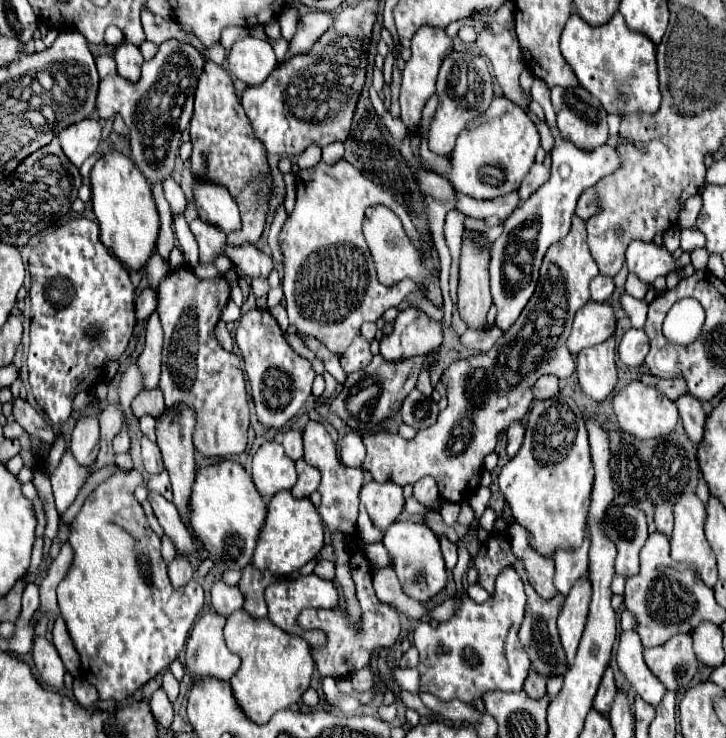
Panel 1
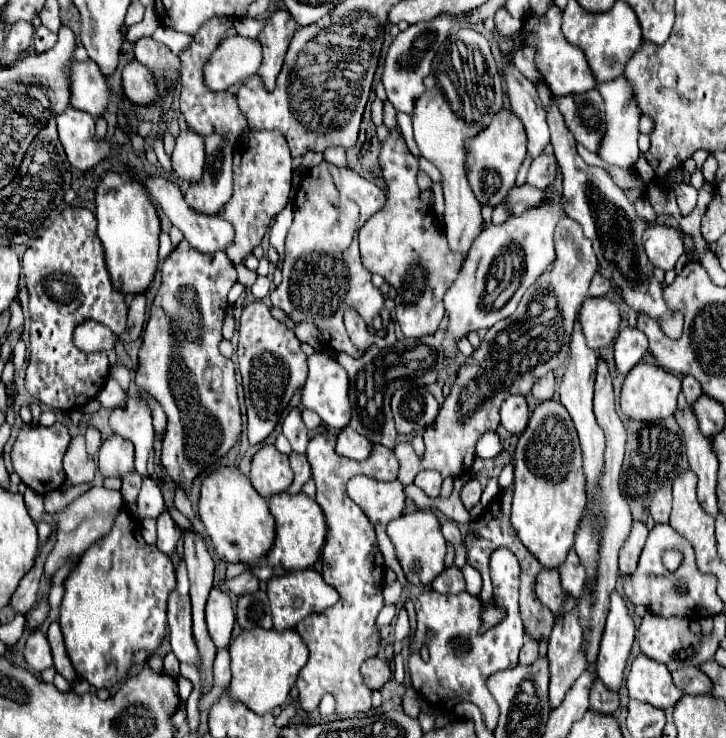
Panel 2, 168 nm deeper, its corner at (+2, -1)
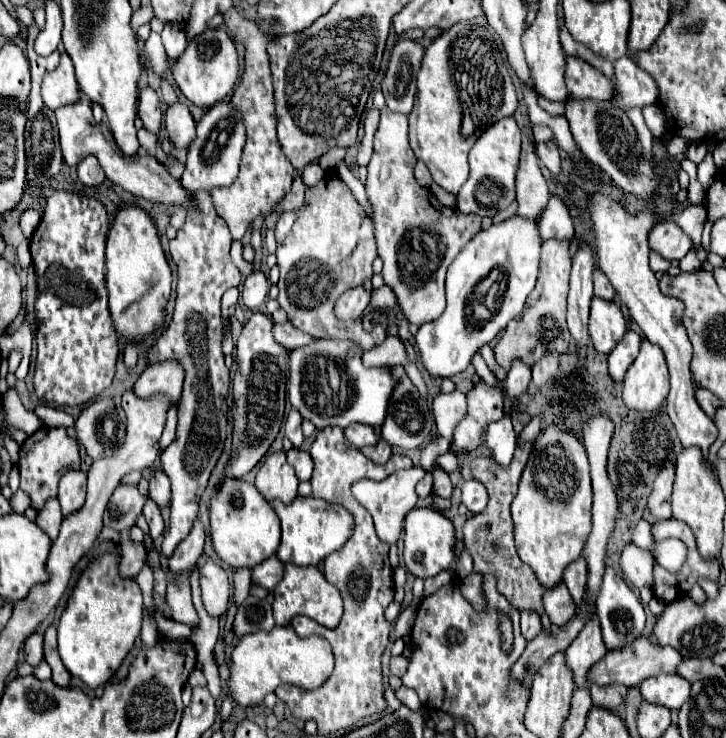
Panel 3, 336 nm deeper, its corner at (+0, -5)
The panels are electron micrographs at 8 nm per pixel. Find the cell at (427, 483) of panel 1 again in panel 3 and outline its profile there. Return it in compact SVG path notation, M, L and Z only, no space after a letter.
M435 466L431 470L431 476L433 476L433 494L437 494L441 498L449 498L453 492L453 484L451 484L449 474L443 468Z

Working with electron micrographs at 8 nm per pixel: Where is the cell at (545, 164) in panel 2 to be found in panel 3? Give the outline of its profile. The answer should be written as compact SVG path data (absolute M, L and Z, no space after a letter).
M553 140L547 144L537 144L537 156L551 174L557 176L561 172L561 156L559 156L559 148Z

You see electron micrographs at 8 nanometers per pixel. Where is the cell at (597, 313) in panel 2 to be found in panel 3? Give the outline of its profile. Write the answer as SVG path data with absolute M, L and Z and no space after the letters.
M593 298L589 316L589 336L597 352L609 354L623 338L627 326L621 308L615 302Z

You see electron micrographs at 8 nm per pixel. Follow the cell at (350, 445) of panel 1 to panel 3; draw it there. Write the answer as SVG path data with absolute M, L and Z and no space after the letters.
M353 424L353 426L347 426L345 428L345 440L355 446L355 448L365 448L365 446L375 446L377 444L377 436L373 432L371 426L365 426L365 424Z

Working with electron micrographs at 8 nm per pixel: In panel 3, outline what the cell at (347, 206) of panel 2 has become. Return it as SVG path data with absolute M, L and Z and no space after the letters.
M327 174L317 186L311 186L299 210L283 212L275 226L275 236L277 266L281 270L277 300L295 328L315 338L349 340L363 350L384 342L387 335L378 320L373 323L373 331L367 332L362 319L354 323L339 322L333 314L335 300L345 290L363 286L373 278L373 260L377 258L369 216L337 174Z

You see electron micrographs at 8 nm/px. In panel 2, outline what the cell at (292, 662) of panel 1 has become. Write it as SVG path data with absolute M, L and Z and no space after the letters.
M243 630L229 646L231 686L229 696L257 714L267 714L289 698L297 674L307 664L307 646L295 630Z

